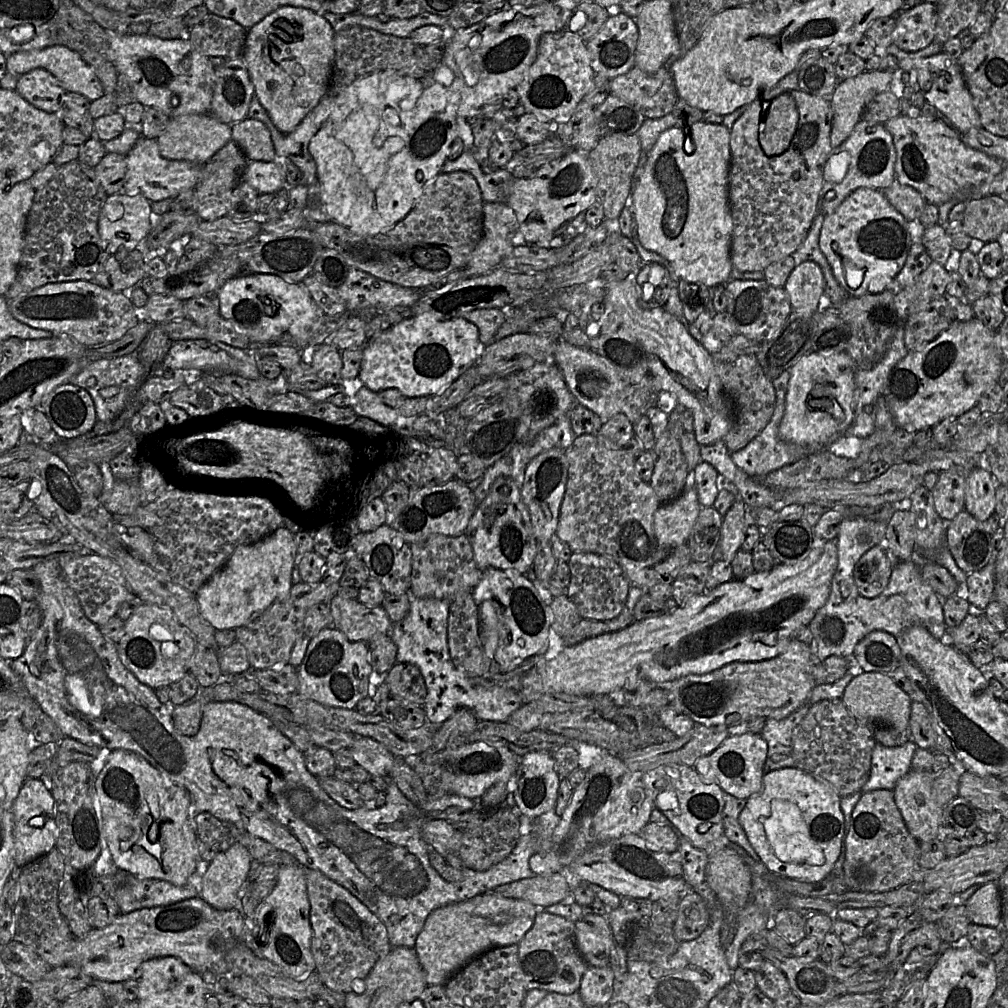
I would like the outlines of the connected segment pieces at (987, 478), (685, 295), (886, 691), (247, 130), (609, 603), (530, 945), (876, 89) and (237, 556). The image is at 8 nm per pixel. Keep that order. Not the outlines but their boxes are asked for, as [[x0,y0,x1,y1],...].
[[964,467,998,521],[676,279,717,323],[842,672,910,731],[234,120,274,158],[566,552,631,620],[518,910,588,995],[831,70,895,148],[195,526,298,630]]

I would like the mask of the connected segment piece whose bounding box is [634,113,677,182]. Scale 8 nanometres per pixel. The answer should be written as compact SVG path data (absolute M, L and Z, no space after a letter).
M672 113L656 119L646 118L644 120L642 126L636 133L640 139L642 152L634 173L634 182L638 181L639 177L643 173L648 159L648 153L654 147L660 134L669 128L675 127L676 125L677 119Z

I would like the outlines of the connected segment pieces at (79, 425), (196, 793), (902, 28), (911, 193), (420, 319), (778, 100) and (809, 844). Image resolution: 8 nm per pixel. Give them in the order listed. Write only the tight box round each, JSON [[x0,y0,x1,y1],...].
[[39,383,97,440],[10,559,538,949],[892,2,937,52],[881,180,927,225],[358,315,480,398],[759,92,799,156],[739,767,844,883]]

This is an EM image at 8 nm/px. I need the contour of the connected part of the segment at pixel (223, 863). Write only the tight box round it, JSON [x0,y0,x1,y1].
[198,842,251,910]

